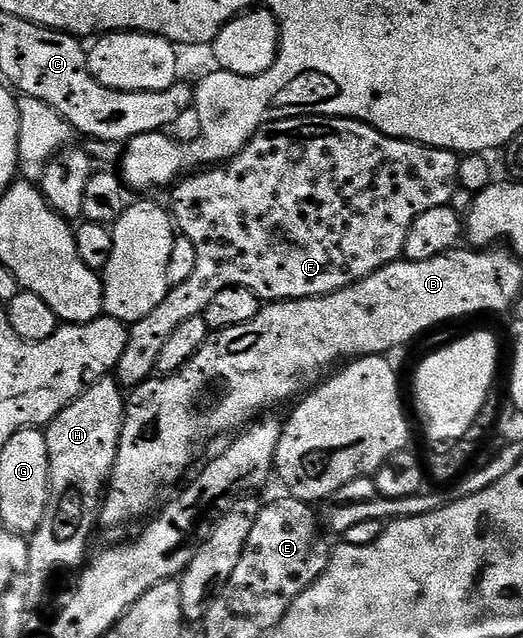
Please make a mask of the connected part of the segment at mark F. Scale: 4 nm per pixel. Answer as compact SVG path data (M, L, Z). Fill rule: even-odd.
M295 116L285 120L276 120L273 124L266 124L259 132L252 135L252 140L239 154L230 161L219 166L209 167L201 171L200 176L192 184L192 189L183 196L178 190L172 192L173 204L170 209L179 231L190 242L194 242L194 251L198 254L198 262L194 266L194 274L186 278L186 282L173 284L168 289L166 298L146 314L137 324L131 325L128 329L128 341L126 350L122 350L122 358L116 366L114 379L121 389L131 390L137 388L142 382L151 380L156 372L156 363L166 346L166 338L186 322L186 318L203 316L206 306L210 306L214 294L218 290L226 290L230 286L242 286L250 290L255 296L260 297L264 302L275 302L278 300L301 300L302 298L314 298L334 294L370 274L374 270L382 270L382 266L392 264L401 259L406 246L406 234L410 234L410 226L414 226L414 218L418 214L426 214L426 210L435 208L447 208L453 203L456 192L460 188L458 170L460 169L461 157L457 153L445 148L428 148L424 144L416 144L413 140L399 140L393 136L382 134L377 128L363 124L361 120L347 120L345 116Z

